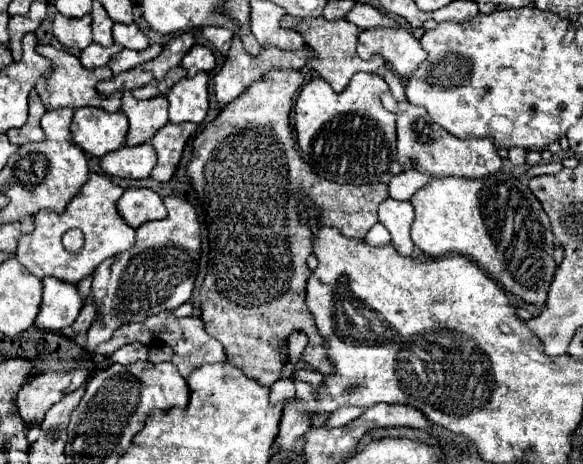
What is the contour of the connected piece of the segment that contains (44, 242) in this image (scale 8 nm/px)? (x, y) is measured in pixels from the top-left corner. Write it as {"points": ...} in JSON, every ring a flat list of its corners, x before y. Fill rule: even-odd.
{"points":[[90,174,84,182,84,188,78,192,76,198,68,202,68,208,62,214,56,212,38,212,34,216,36,228,32,234,22,236,18,242,16,258,20,264,24,264,34,276,54,276,72,284,78,284,84,276,92,274,96,266,106,260,108,256,116,256,124,250,130,250,134,246,136,230,126,224,126,220,118,214,116,202,122,196,122,188,108,180,108,176,102,174],[80,228,84,232,84,246,80,252,68,252,60,244,60,238,66,230]]}

